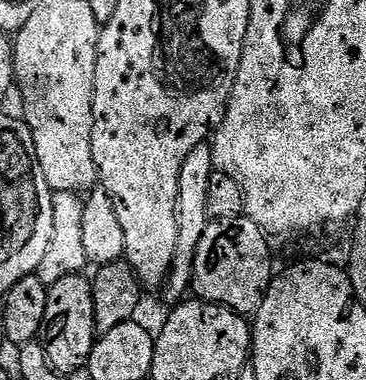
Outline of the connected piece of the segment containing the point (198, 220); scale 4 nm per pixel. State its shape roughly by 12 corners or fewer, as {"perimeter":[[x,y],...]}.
{"perimeter":[[210,142],[181,165],[177,253],[161,294],[192,290],[197,245],[209,222]]}

